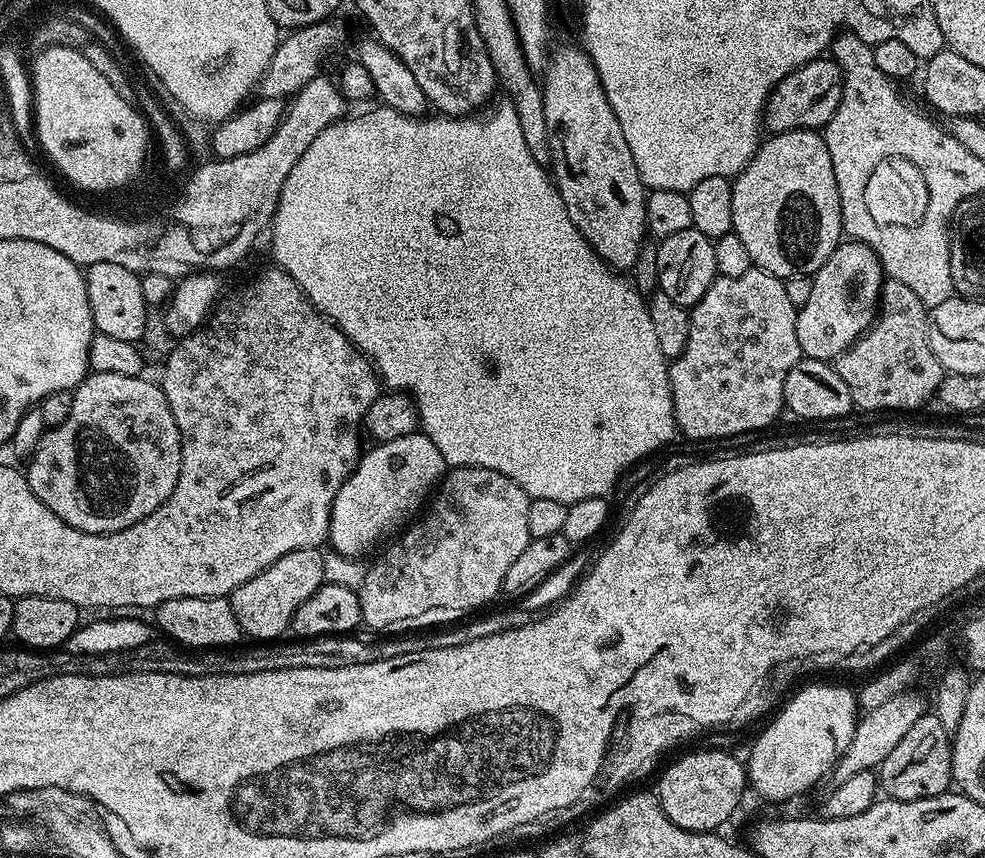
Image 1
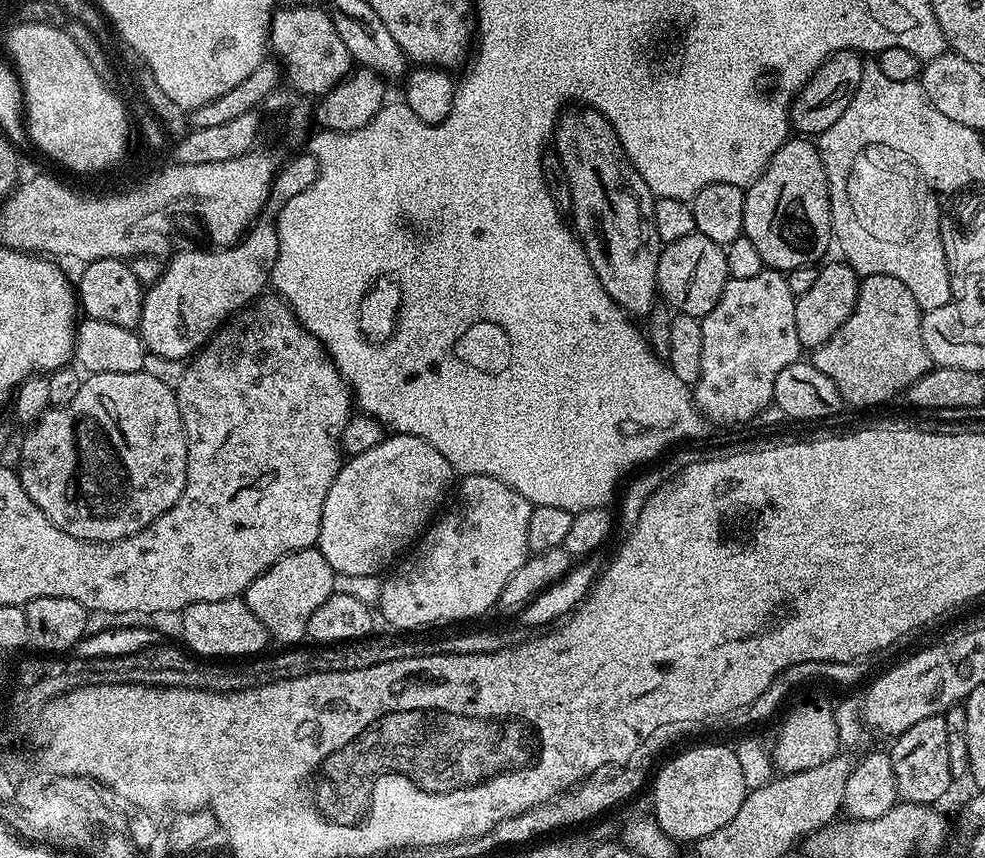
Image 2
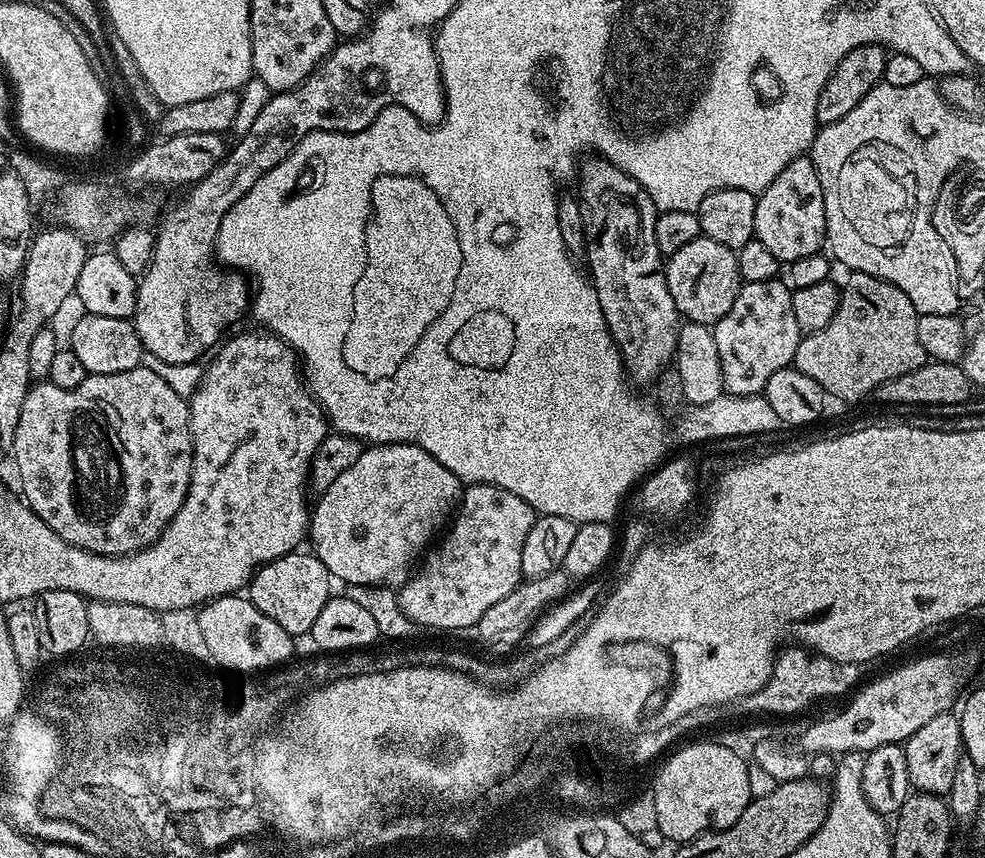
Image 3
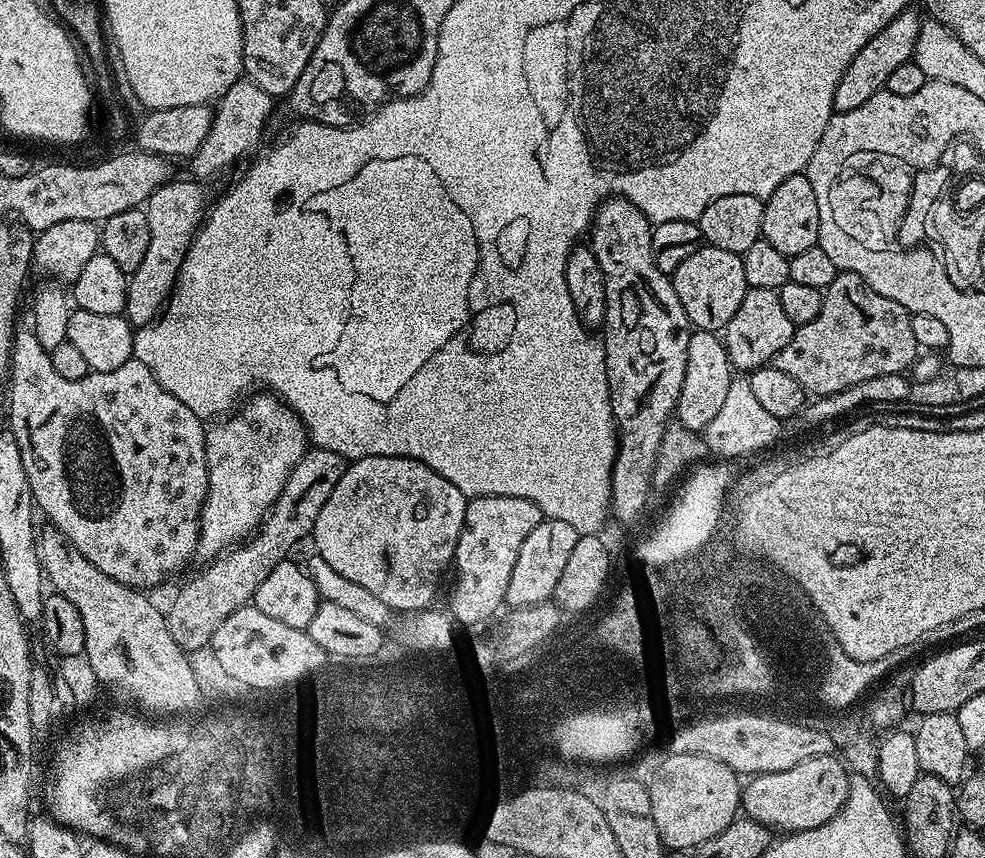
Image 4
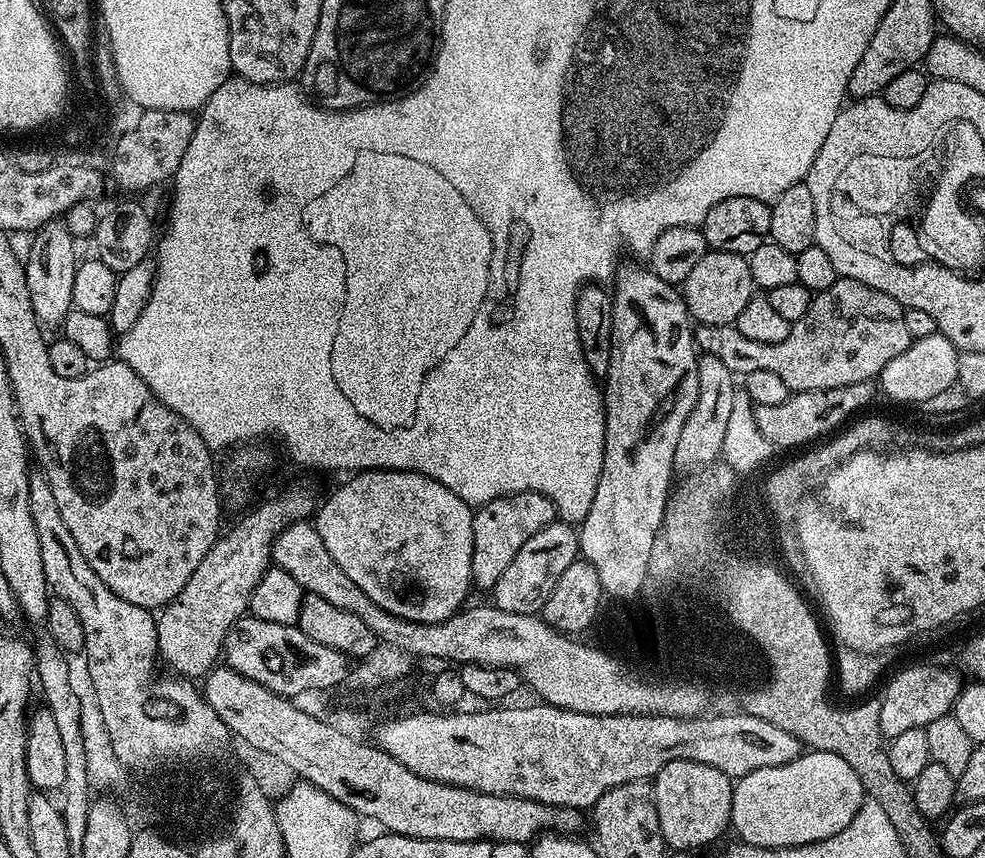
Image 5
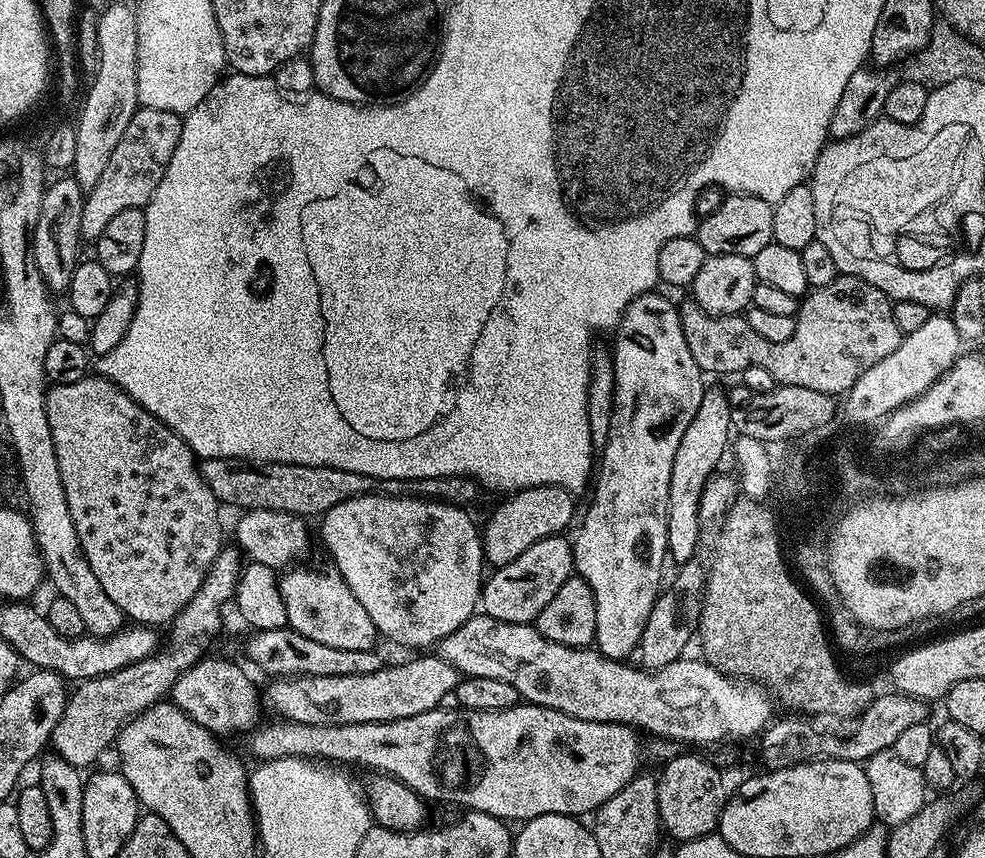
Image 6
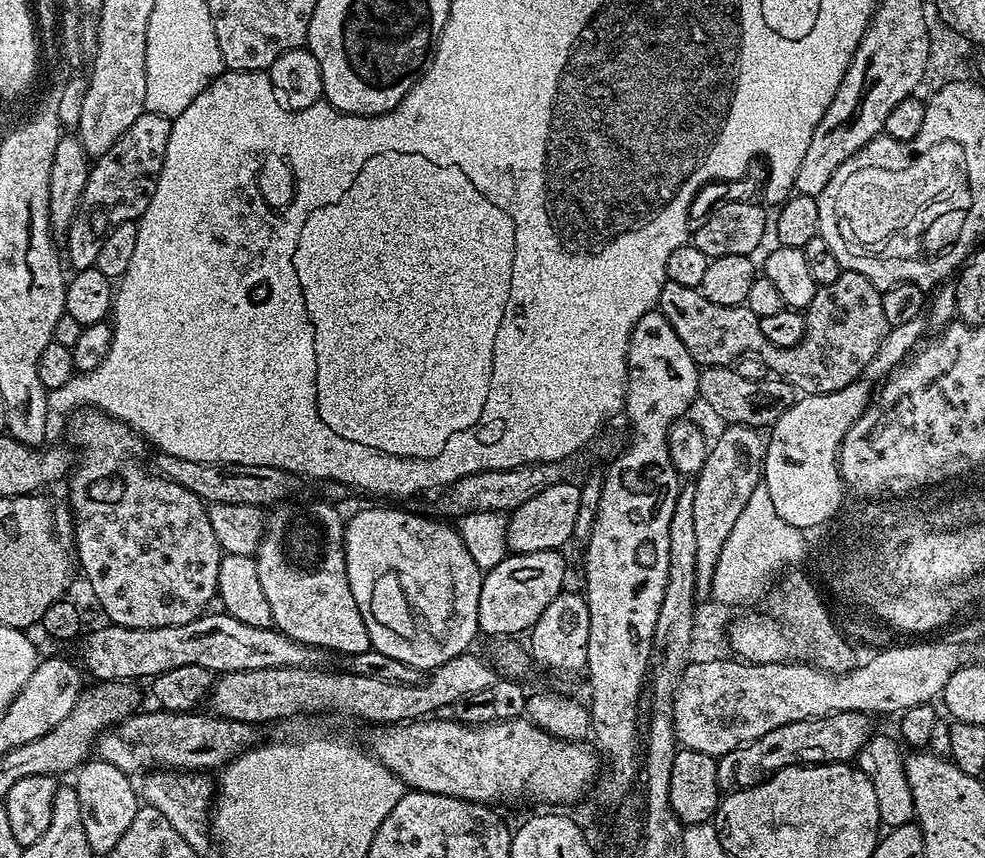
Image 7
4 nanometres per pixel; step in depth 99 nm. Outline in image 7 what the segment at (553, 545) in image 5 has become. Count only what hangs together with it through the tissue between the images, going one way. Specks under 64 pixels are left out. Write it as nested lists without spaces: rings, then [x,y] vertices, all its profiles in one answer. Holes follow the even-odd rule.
[[[559,551],[555,552],[518,552],[505,555],[498,566],[487,569],[483,573],[482,594],[478,594],[478,622],[480,632],[488,636],[504,636],[500,638],[516,638],[516,635],[527,633],[542,618],[542,610],[554,602],[559,592],[565,591],[564,560]]]

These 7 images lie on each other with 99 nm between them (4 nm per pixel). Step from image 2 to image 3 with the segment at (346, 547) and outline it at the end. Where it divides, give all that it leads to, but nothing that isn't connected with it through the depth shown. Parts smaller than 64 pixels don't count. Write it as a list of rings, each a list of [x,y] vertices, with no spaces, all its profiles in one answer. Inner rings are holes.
[[[400,443],[371,445],[363,449],[360,458],[356,460],[353,466],[350,466],[350,468],[342,472],[338,478],[334,478],[334,483],[329,486],[325,492],[319,493],[317,500],[320,501],[318,501],[317,504],[315,501],[314,507],[310,512],[310,544],[312,540],[313,546],[311,545],[311,547],[314,549],[314,555],[324,563],[326,570],[332,577],[337,581],[345,580],[345,585],[368,584],[380,585],[395,590],[399,589],[408,581],[409,576],[411,576],[414,571],[414,565],[425,555],[429,545],[441,535],[442,529],[449,523],[450,517],[453,515],[461,495],[462,482],[459,478],[442,466],[433,455],[427,454],[426,450],[422,450],[421,447],[418,447],[417,444]]]

